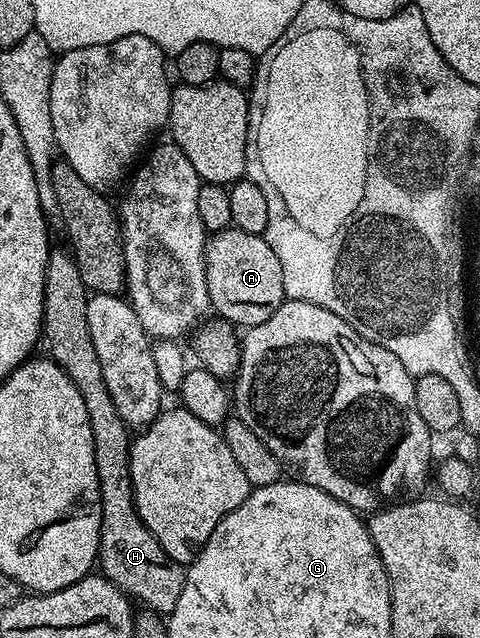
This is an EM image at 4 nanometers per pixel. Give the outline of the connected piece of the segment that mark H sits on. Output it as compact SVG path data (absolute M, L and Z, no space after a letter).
M50 250L45 266L45 318L43 320L43 343L49 346L48 358L54 359L71 377L75 389L83 393L83 405L87 405L87 418L91 420L91 441L95 445L95 473L99 477L101 498L101 550L99 571L111 580L130 600L144 605L148 610L167 617L183 593L186 568L175 561L159 545L155 533L143 525L137 512L133 486L129 445L131 429L126 425L103 379L99 356L95 353L87 323L87 305L90 296L79 277L79 265L68 250Z

